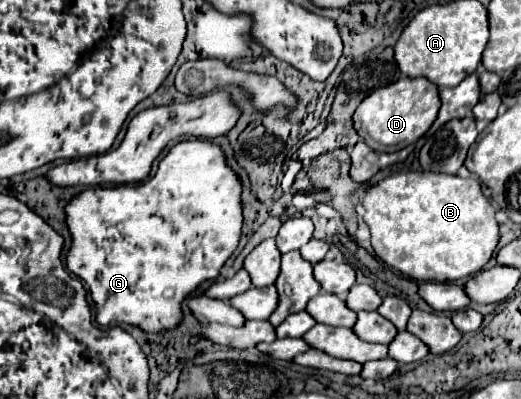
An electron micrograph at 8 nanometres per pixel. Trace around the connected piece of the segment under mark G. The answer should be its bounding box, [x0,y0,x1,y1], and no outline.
[64,140,242,334]

